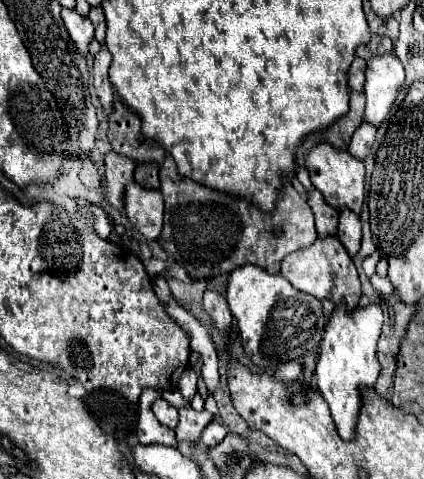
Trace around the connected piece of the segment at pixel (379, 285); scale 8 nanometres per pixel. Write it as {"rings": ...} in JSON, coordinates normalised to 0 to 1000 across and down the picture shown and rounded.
{"rings":[[[882,572],[882,576],[873,580],[873,589],[877,589],[877,597],[882,597],[882,605],[887,605],[887,610],[906,610],[906,614],[929,614],[925,589],[920,589],[915,580],[896,580],[892,572]]]}

